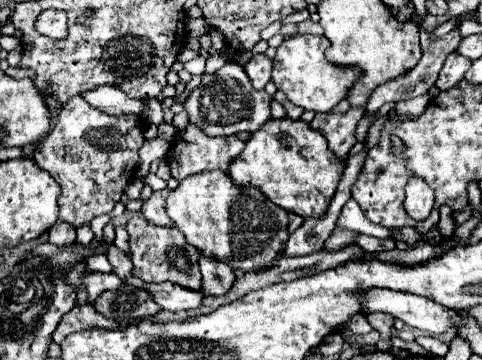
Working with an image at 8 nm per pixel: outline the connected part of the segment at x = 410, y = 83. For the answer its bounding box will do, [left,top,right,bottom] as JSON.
[365,30,461,114]

